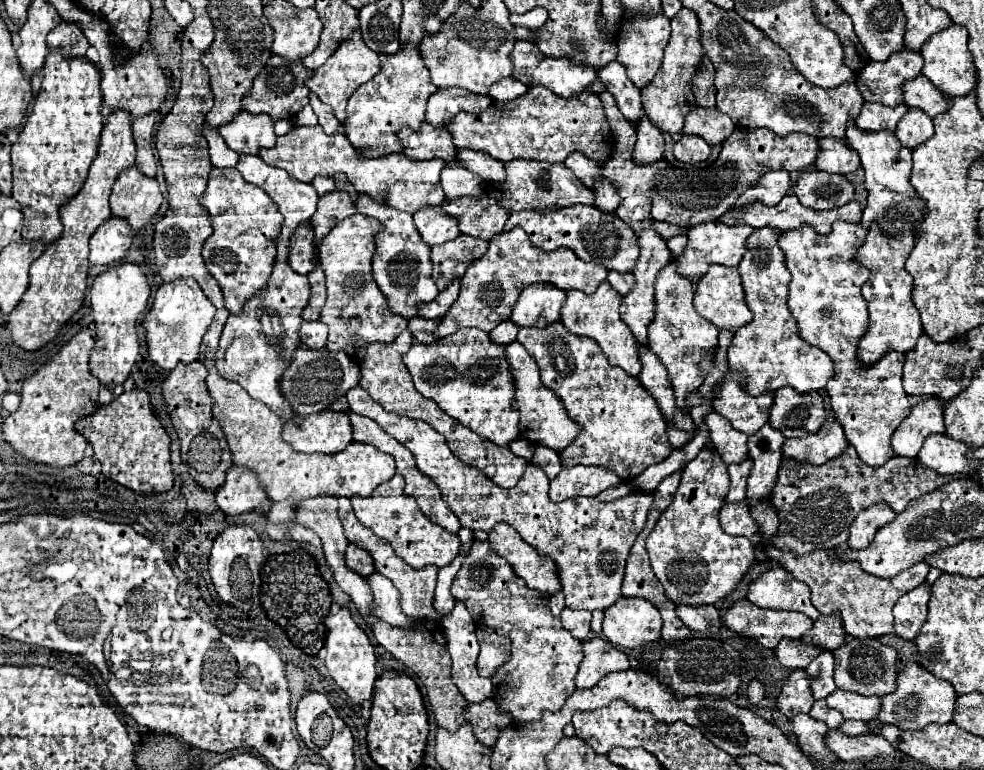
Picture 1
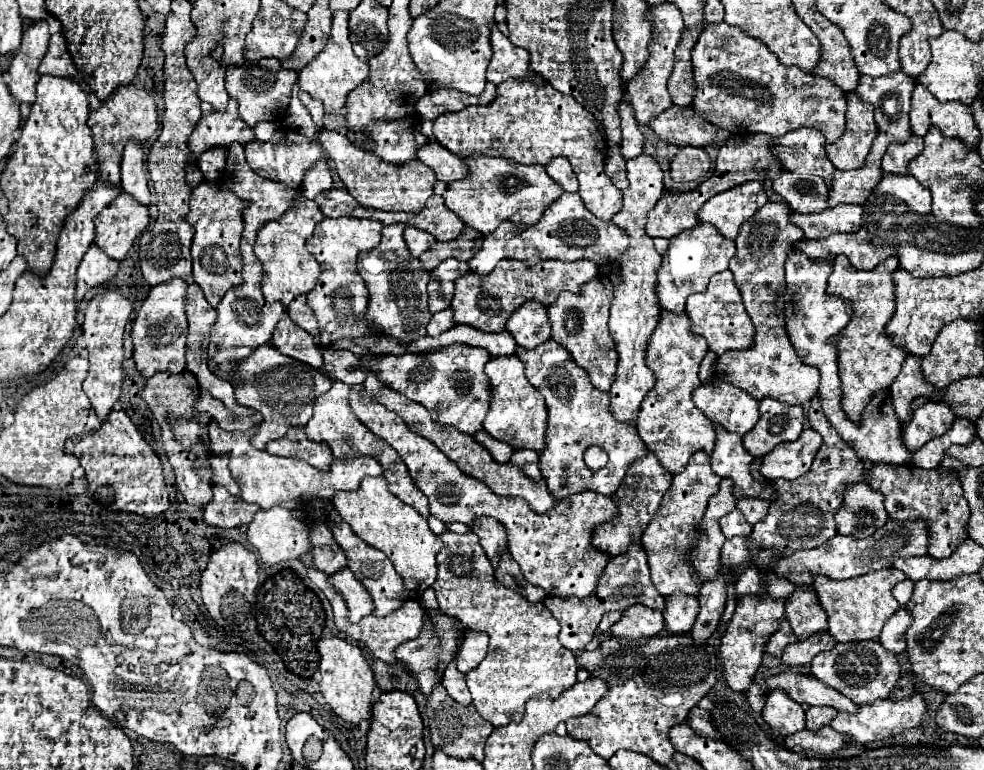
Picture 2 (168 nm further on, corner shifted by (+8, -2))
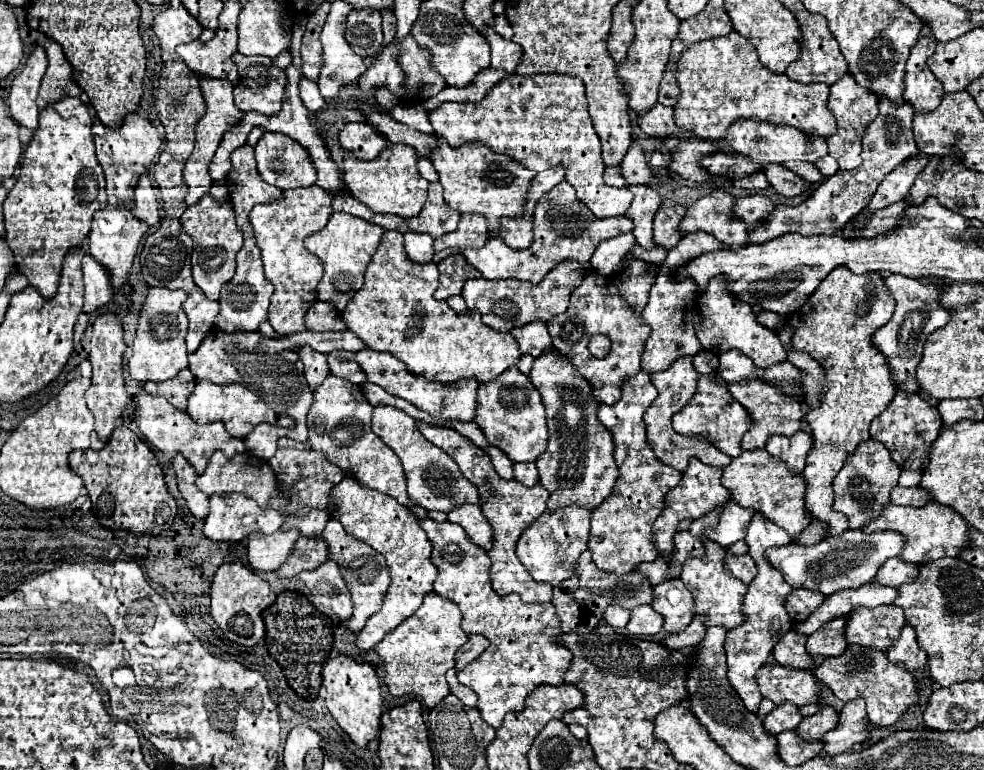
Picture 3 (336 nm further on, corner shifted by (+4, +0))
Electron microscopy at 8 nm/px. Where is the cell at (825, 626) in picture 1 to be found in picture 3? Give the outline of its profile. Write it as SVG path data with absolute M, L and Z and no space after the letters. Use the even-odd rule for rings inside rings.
M792 589L792 593L786 597L786 611L790 613L792 623L802 623L810 617L812 611L822 605L822 601L822 593L814 593L808 589Z

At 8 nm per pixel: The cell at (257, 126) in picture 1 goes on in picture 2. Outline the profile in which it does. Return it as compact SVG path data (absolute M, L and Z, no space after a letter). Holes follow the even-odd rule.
M234 101L228 103L228 109L224 113L210 113L208 117L202 117L198 121L198 127L194 129L194 135L190 135L190 149L192 149L192 167L190 167L190 183L196 187L200 181L204 181L196 159L204 151L212 147L230 147L232 143L246 145L254 141L252 127L246 127L242 119L238 119L238 109L234 109Z

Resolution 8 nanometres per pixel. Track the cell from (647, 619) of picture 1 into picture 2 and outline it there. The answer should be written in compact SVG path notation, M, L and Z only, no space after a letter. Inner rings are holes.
M630 605L628 609L622 611L620 621L610 627L608 635L632 641L632 639L648 639L652 635L658 635L662 629L664 615L660 611L642 605Z

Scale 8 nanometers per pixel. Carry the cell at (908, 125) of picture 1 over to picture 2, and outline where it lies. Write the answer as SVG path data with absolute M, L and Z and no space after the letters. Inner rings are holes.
M910 135L906 143L892 143L882 157L882 169L888 173L908 173L908 163L916 155L922 153L924 139L918 135Z

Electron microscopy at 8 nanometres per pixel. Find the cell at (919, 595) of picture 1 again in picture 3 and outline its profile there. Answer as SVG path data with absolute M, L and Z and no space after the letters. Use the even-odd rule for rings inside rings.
M910 625L902 627L900 639L894 643L894 647L890 647L886 655L892 663L902 663L910 673L922 673L928 663L928 655L916 643L916 633L910 629Z

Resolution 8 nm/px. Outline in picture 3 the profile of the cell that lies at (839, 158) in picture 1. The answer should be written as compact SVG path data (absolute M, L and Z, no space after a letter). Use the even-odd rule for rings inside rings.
M738 119L734 121L728 131L726 131L726 137L728 145L740 153L740 155L746 155L746 157L752 157L756 161L762 161L762 163L782 163L782 161L808 161L812 163L814 159L820 159L822 155L826 155L826 141L824 137L810 137L806 139L806 135L794 127L788 127L788 125L772 125L768 121L760 121L760 119Z

